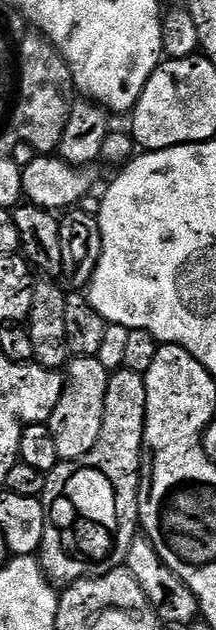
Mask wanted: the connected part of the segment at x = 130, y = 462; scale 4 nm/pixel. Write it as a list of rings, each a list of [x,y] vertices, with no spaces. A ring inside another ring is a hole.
[[[127,369],[113,370],[108,377],[102,433],[98,437],[94,449],[90,449],[90,457],[86,458],[92,465],[98,465],[106,471],[106,477],[110,477],[116,483],[118,497],[122,501],[132,498],[135,500],[137,498],[136,490],[141,490],[142,487],[140,464],[142,462],[142,452],[145,450],[145,421],[146,385],[144,384],[143,374]]]

